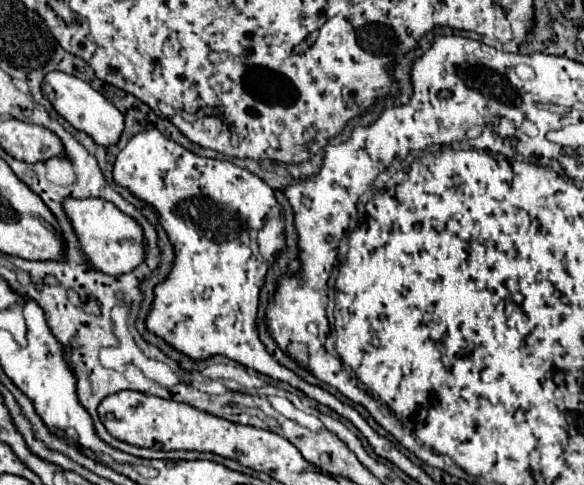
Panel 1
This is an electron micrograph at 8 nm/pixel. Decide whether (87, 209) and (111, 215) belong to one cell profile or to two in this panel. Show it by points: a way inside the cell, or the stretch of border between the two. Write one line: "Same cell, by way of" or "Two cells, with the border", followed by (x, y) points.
Same cell, by way of (97, 219)

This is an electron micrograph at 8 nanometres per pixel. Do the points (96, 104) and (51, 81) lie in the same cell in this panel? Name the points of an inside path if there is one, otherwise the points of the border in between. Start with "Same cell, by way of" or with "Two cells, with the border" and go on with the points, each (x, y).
Same cell, by way of (89, 105)

